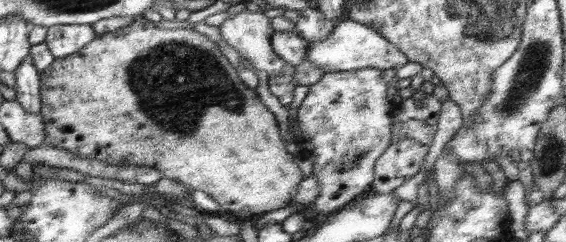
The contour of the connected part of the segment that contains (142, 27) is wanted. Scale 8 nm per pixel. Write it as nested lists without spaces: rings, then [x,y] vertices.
[[[136,17],[136,20],[120,30],[97,35],[92,42],[80,48],[78,52],[64,58],[56,58],[50,64],[47,72],[42,72],[40,114],[44,118],[46,140],[45,144],[64,148],[72,154],[92,160],[100,160],[112,166],[124,166],[134,164],[134,166],[149,166],[159,170],[164,178],[174,179],[186,185],[190,189],[202,190],[212,196],[220,205],[221,214],[229,217],[246,217],[252,214],[264,214],[275,211],[292,204],[292,199],[299,190],[300,183],[303,182],[301,170],[294,164],[290,152],[286,152],[286,144],[280,136],[280,128],[276,124],[276,118],[268,107],[262,103],[255,90],[242,84],[242,80],[236,74],[236,68],[224,58],[220,48],[216,43],[204,34],[190,29],[178,28],[178,30],[158,30],[154,22],[144,18]]]

